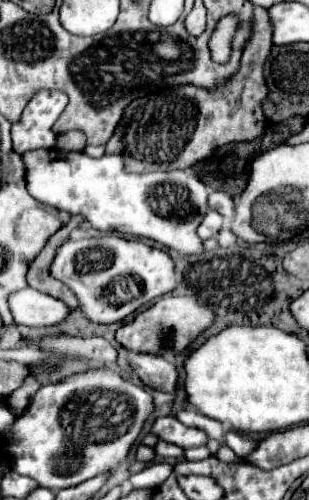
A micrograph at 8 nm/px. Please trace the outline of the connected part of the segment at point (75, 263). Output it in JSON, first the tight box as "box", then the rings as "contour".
{"box":[49,235,177,323],"contour":[[[121,235],[65,241],[57,247],[49,273],[77,295],[77,309],[93,323],[117,323],[151,299],[173,291],[177,285],[173,261],[163,249]]]}

